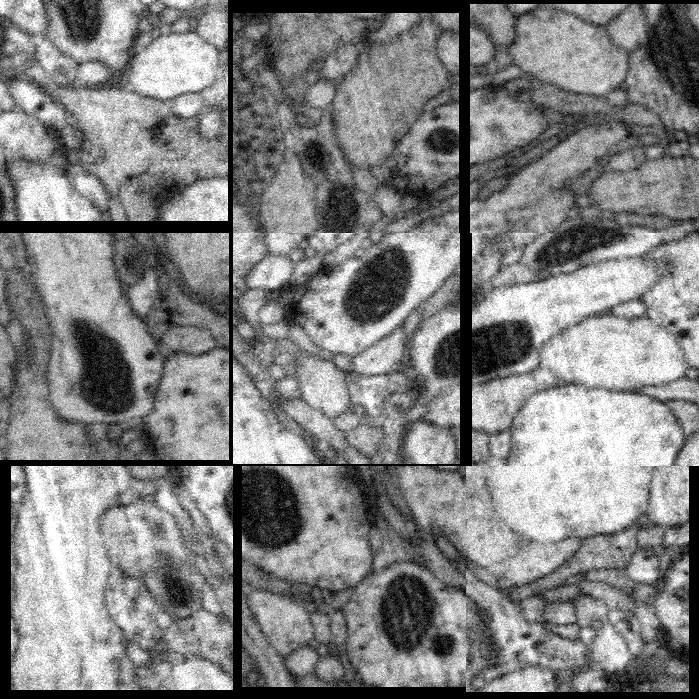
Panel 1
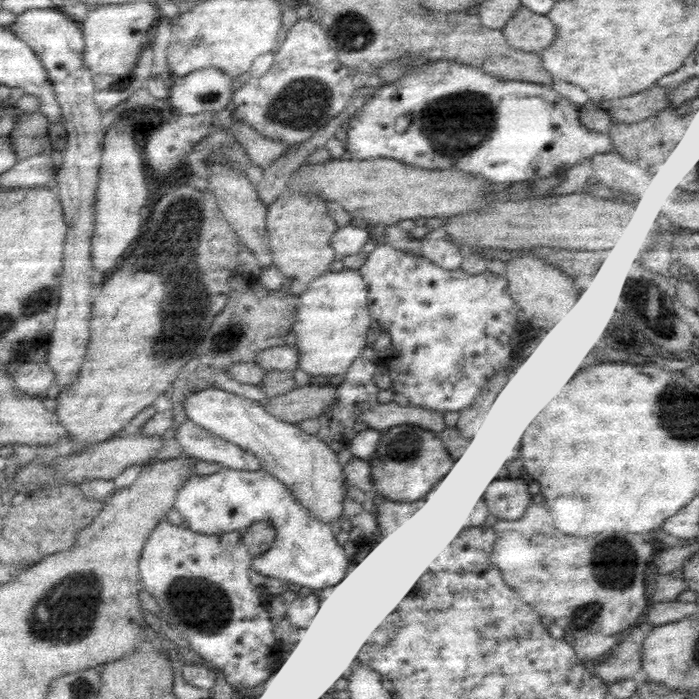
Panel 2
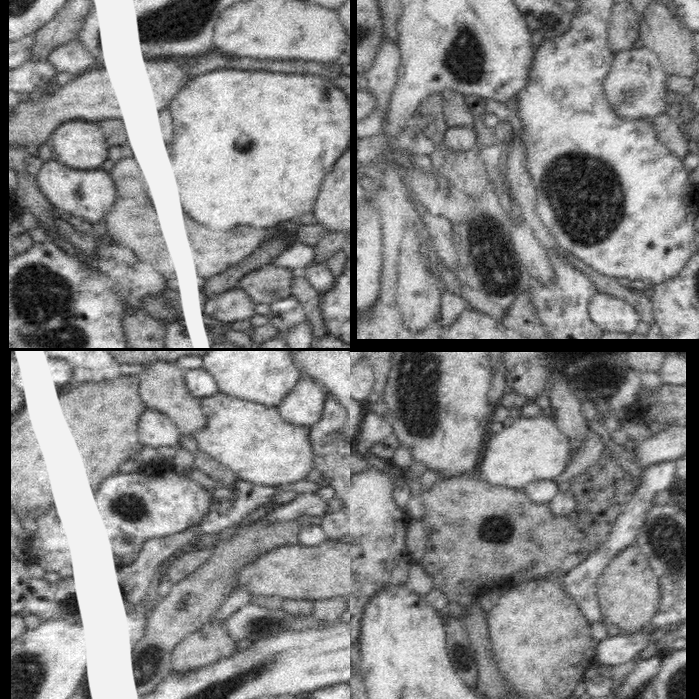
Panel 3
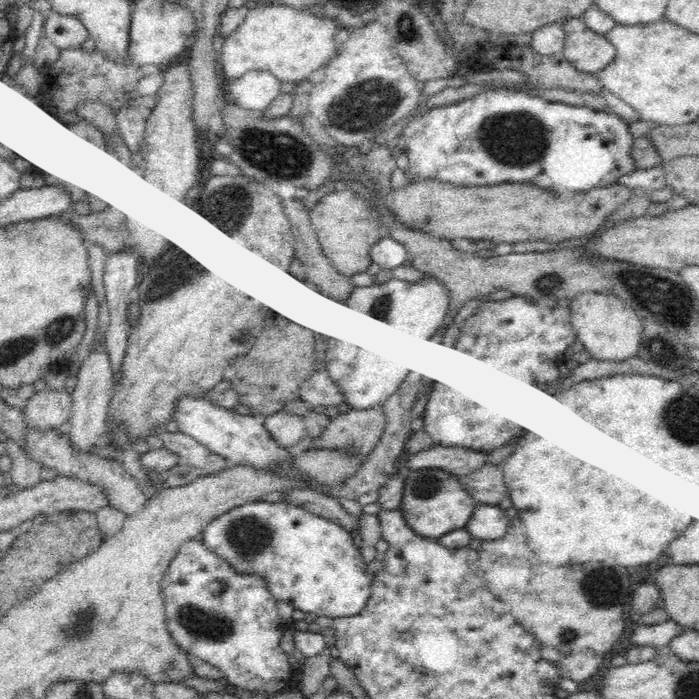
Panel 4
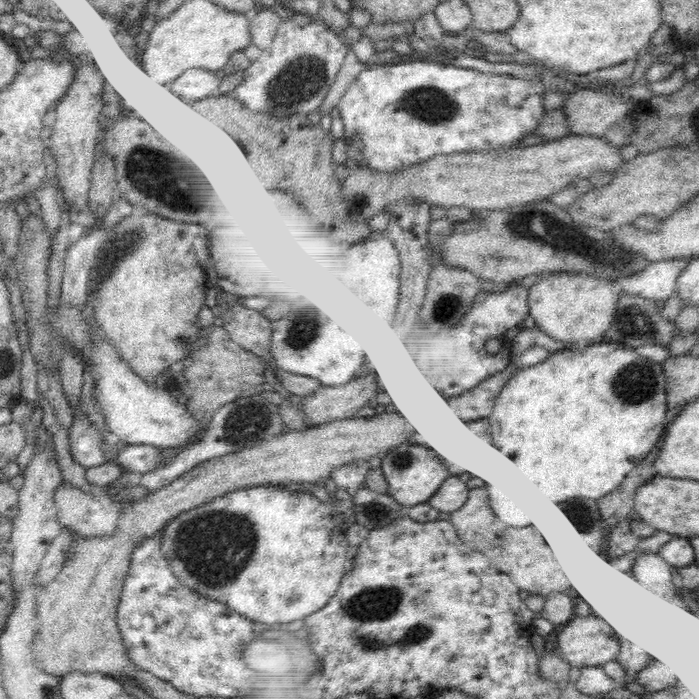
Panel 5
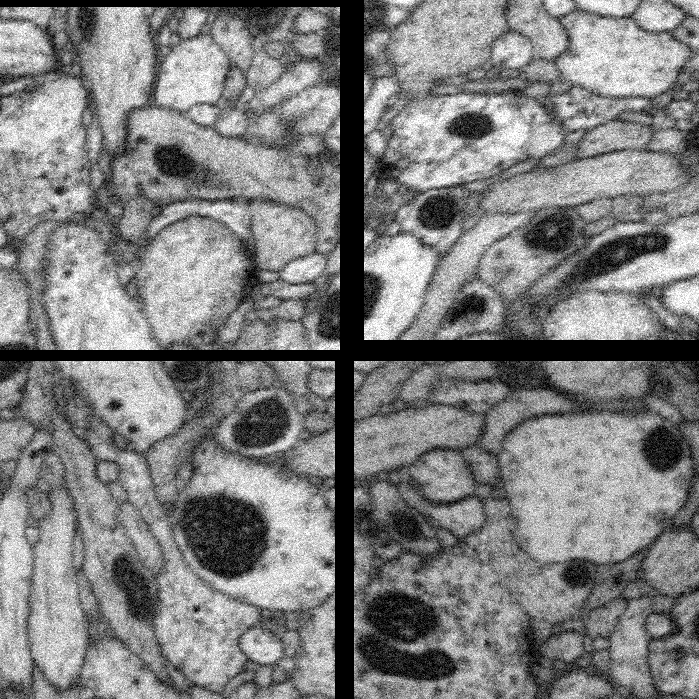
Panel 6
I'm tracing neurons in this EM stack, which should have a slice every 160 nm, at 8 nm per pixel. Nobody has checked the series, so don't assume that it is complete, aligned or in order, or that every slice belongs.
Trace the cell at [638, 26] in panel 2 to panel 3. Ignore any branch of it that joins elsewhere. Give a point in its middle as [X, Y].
[252, 441]

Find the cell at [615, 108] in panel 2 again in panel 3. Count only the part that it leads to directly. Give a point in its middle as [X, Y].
[191, 601]

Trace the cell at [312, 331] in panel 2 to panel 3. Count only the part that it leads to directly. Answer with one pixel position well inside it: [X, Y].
[18, 690]

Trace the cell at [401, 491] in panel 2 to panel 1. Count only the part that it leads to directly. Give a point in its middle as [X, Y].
[429, 451]

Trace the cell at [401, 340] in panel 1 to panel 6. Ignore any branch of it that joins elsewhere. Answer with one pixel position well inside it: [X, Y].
[325, 384]

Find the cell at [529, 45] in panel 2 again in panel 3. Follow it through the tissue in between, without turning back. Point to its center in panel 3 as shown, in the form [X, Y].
[162, 387]

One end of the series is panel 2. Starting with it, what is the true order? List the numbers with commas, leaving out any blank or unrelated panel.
2, 4, 5, 6, 3, 1

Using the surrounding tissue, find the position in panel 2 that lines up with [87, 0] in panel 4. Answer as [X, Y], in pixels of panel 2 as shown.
[22, 32]

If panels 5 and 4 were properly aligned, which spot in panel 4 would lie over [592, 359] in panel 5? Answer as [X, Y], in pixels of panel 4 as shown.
[638, 395]

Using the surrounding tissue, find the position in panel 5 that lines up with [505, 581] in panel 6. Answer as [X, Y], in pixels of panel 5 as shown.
[483, 552]

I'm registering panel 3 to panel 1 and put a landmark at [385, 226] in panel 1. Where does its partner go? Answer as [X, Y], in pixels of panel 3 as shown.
[36, 602]

